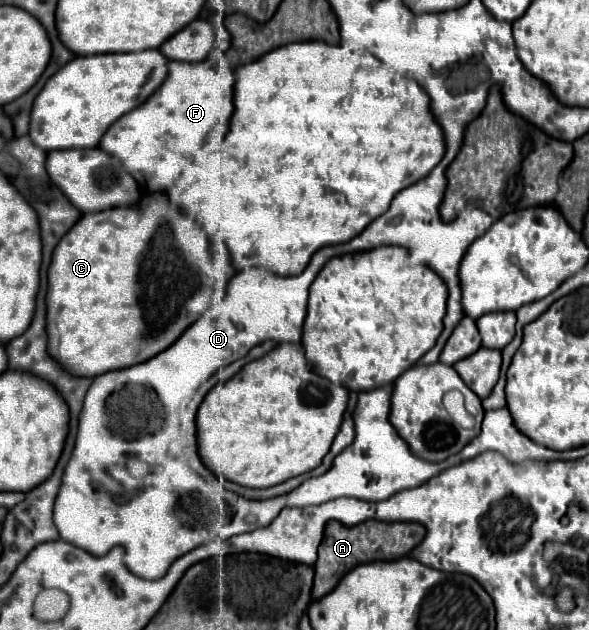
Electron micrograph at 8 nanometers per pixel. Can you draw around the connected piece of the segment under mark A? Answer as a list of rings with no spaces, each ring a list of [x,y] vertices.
[[[328,521],[324,527],[324,537],[318,547],[318,561],[314,565],[314,589],[312,601],[322,599],[330,593],[338,581],[356,565],[372,561],[396,561],[412,551],[422,539],[426,529],[420,523],[382,523],[382,521],[364,521],[354,527],[344,527],[338,521]]]

